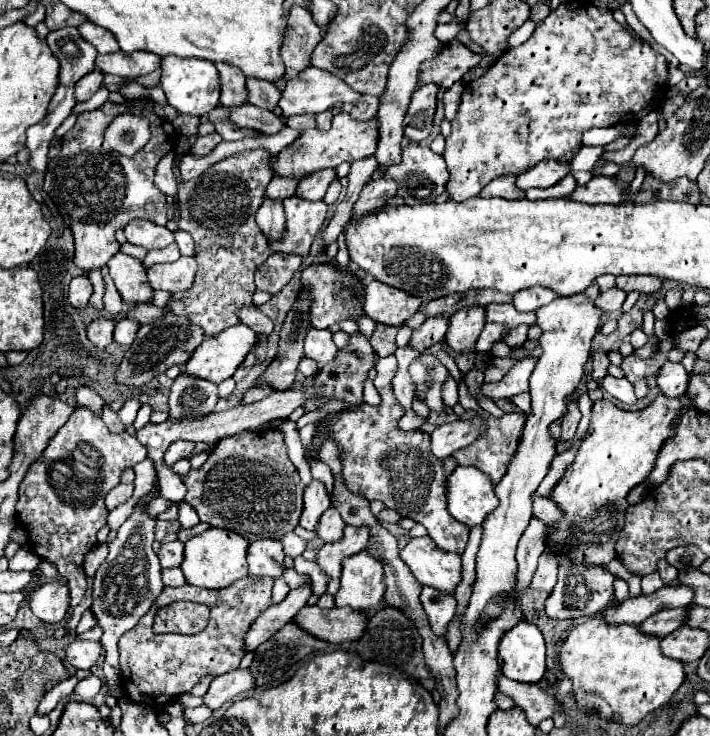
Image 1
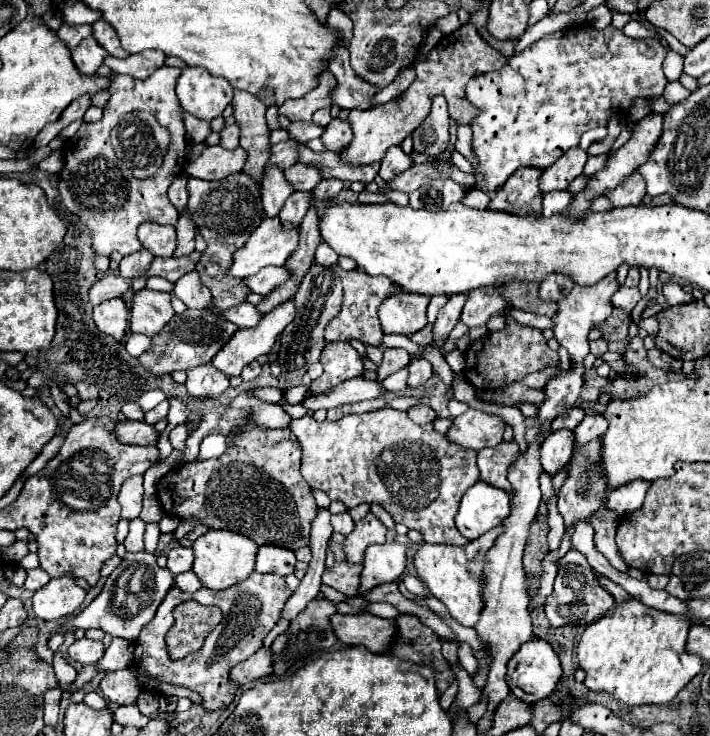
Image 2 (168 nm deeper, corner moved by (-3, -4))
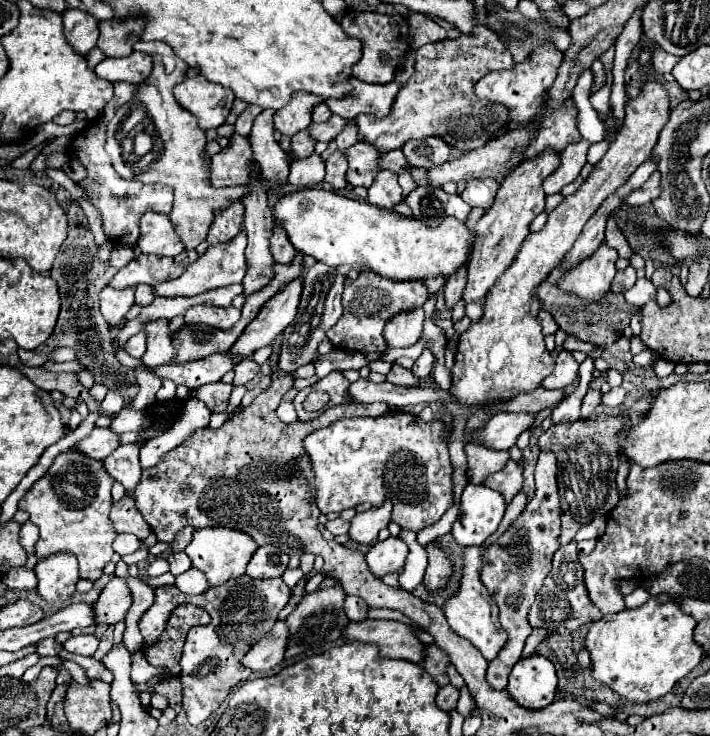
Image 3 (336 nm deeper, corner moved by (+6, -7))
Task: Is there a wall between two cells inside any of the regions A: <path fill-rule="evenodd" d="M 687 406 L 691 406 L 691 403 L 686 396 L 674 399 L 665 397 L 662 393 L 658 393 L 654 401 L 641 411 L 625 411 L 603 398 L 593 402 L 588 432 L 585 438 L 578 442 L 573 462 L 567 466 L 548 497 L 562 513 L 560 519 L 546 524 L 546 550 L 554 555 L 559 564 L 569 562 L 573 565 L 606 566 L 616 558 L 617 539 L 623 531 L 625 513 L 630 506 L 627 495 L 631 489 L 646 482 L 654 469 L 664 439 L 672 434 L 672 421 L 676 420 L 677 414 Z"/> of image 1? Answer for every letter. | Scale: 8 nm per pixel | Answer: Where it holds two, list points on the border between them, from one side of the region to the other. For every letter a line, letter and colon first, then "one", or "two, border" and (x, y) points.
A: one

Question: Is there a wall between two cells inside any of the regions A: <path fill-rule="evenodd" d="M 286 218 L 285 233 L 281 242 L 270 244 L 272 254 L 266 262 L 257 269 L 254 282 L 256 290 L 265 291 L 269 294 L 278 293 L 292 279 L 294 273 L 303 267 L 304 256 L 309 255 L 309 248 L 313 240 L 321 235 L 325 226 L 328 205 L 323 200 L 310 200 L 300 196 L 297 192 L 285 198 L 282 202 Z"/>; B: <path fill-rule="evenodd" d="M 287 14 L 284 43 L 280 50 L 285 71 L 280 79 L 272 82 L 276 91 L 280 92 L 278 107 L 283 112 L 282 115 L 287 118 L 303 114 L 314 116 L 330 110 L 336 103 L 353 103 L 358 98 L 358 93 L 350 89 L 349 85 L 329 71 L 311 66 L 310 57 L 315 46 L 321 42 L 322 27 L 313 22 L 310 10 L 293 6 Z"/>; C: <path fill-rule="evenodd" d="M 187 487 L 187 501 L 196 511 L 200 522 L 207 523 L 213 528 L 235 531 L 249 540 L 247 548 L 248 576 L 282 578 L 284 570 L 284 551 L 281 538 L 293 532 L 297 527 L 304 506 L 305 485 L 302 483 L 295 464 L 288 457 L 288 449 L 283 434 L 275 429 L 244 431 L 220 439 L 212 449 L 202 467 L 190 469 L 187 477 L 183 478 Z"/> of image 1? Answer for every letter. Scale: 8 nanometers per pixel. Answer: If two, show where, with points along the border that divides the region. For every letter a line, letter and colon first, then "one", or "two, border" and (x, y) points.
A: two, border (272, 252), (293, 252), (303, 256)
B: two, border (310, 66), (307, 66), (292, 78), (281, 92)
C: two, border (280, 540), (262, 537), (250, 542)

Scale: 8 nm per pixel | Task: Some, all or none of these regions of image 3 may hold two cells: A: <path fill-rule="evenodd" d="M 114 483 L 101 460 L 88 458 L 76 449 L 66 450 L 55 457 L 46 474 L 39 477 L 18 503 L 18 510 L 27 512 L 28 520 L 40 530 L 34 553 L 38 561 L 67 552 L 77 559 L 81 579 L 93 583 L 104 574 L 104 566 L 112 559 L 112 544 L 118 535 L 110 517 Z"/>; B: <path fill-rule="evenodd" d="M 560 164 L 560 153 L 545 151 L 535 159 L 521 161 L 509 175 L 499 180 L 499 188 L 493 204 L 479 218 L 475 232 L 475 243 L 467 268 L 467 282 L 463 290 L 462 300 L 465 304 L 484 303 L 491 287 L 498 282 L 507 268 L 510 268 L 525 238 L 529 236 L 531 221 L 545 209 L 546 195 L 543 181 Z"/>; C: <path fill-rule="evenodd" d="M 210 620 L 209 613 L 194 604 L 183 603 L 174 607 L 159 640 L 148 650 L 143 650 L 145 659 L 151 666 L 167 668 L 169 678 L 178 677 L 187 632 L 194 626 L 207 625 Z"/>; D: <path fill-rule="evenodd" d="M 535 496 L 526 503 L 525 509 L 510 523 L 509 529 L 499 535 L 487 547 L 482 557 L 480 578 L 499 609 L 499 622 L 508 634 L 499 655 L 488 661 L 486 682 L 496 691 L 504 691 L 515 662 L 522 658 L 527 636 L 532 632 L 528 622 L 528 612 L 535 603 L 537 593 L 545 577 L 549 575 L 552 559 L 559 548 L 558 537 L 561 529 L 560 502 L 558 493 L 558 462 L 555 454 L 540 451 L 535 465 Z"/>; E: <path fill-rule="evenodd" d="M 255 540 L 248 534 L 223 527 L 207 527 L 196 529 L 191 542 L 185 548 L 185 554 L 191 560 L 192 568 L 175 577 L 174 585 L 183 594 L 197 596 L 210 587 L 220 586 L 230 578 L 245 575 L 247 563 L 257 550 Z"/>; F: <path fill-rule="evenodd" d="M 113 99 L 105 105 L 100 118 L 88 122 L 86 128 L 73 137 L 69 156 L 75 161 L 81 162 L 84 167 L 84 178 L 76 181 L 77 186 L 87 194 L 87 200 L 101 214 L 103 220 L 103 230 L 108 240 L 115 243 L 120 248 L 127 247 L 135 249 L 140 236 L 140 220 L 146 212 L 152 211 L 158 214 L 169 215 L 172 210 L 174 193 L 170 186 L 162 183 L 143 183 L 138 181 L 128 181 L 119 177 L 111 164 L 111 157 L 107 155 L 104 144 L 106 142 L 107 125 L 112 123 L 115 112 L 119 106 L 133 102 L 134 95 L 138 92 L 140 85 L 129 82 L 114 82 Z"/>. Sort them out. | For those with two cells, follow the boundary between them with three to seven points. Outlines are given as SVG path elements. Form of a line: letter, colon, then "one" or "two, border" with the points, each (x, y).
A: one
B: one
C: one
D: one
E: two, border (192, 567), (195, 567), (203, 574), (209, 587)
F: one

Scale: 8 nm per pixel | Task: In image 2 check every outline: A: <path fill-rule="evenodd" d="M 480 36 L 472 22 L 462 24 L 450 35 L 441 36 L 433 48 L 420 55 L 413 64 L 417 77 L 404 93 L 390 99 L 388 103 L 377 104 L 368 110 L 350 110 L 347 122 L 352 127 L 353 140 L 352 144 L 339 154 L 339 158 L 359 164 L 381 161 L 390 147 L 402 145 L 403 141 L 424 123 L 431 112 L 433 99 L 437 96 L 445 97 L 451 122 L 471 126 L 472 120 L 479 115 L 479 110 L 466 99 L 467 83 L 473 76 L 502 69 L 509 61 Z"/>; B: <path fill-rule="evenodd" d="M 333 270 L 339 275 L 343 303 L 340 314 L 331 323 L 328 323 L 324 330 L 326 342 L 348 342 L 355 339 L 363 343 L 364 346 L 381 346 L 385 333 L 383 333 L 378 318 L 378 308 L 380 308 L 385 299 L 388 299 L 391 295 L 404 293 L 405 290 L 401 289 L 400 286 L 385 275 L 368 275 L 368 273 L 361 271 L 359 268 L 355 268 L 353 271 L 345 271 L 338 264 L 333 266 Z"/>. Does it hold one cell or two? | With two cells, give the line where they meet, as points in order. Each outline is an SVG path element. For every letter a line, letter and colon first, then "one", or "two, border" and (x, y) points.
A: one
B: one

